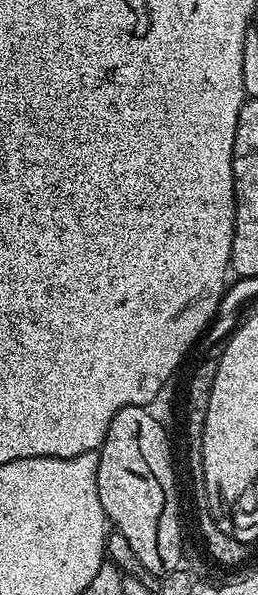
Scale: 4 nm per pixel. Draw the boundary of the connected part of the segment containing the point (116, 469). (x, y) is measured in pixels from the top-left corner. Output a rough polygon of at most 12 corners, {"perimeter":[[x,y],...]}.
{"perimeter":[[121,408],[98,449],[107,521],[154,578],[179,571],[168,428]]}

